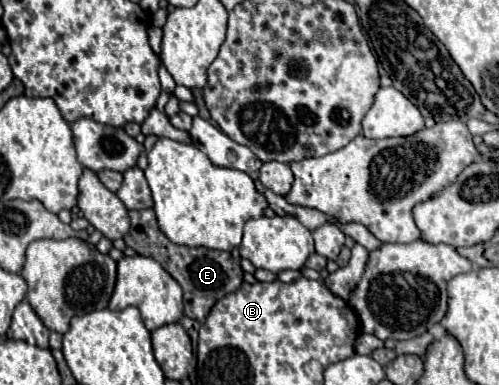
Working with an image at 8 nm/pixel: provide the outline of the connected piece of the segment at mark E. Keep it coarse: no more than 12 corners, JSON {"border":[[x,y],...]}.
{"border":[[132,209],[124,243],[182,287],[184,315],[204,321],[238,291],[228,251],[174,245],[152,209]]}

